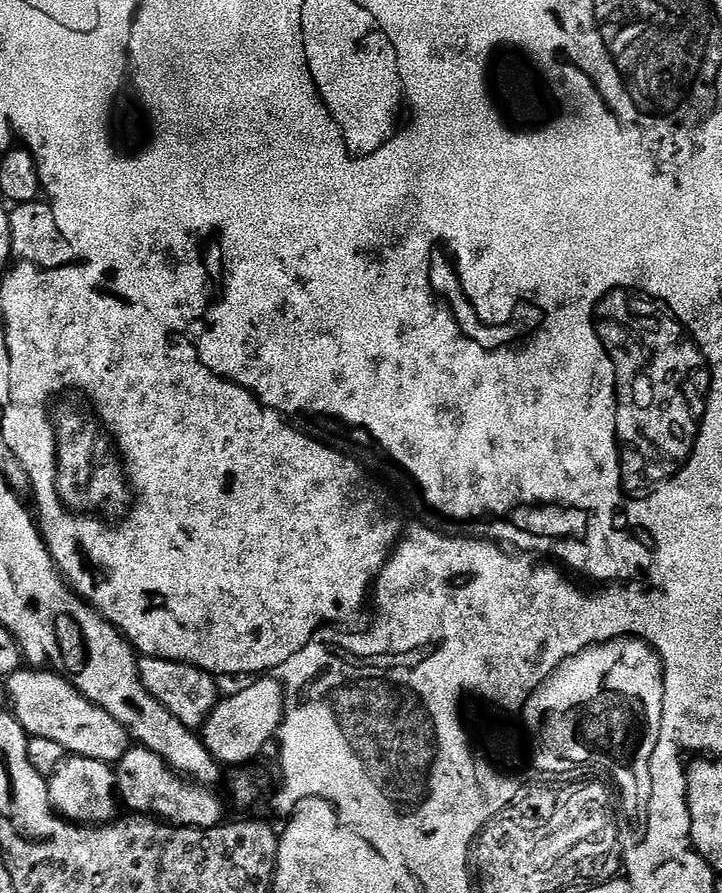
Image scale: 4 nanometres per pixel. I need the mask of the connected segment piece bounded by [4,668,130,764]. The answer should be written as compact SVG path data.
M19 668L5 679L4 684L6 684L12 704L11 713L29 737L52 740L52 742L60 744L63 751L69 755L107 764L115 764L128 751L130 737L127 729L124 729L108 712L103 711L96 704L88 702L63 676L44 668L40 672Z

